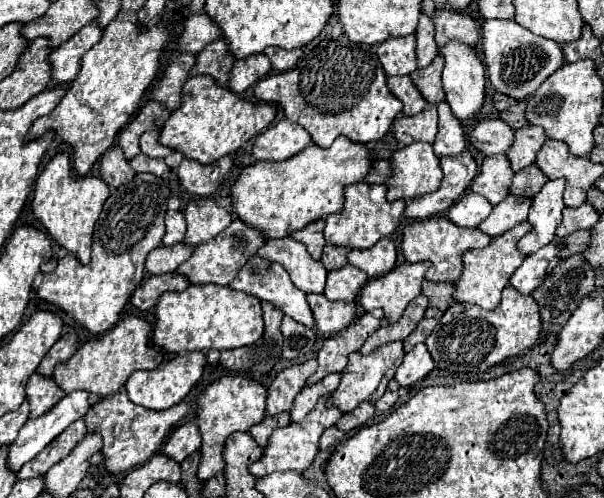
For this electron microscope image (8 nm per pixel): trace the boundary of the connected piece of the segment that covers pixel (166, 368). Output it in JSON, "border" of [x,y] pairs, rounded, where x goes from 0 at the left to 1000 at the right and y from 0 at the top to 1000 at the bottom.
{"border":[[[310,705],[310,709],[293,713],[280,729],[267,729],[260,741],[250,741],[250,745],[224,745],[210,761],[207,781],[214,789],[214,801],[224,813],[237,813],[237,817],[257,821],[257,825],[280,821],[283,813],[296,809],[316,785],[316,777],[333,761],[339,729],[343,729],[343,721],[339,721],[339,709],[336,705]]]}

